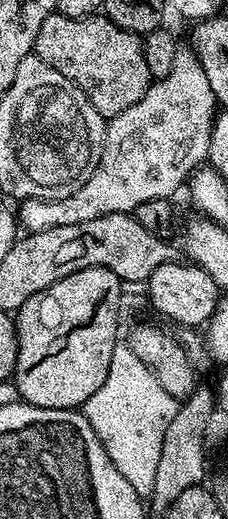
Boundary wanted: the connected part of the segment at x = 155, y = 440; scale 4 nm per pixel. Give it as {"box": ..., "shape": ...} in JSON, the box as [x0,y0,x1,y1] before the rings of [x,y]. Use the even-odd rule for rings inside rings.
{"box":[82,343,178,498],"shape":[[[117,343],[110,358],[110,370],[106,382],[90,394],[82,409],[84,417],[94,426],[94,434],[102,442],[110,462],[134,486],[142,498],[151,497],[154,490],[154,473],[158,471],[158,458],[162,454],[162,438],[166,438],[166,426],[174,422],[178,401],[166,394],[150,374],[150,370],[139,360],[138,354],[128,348],[127,343]]]}

